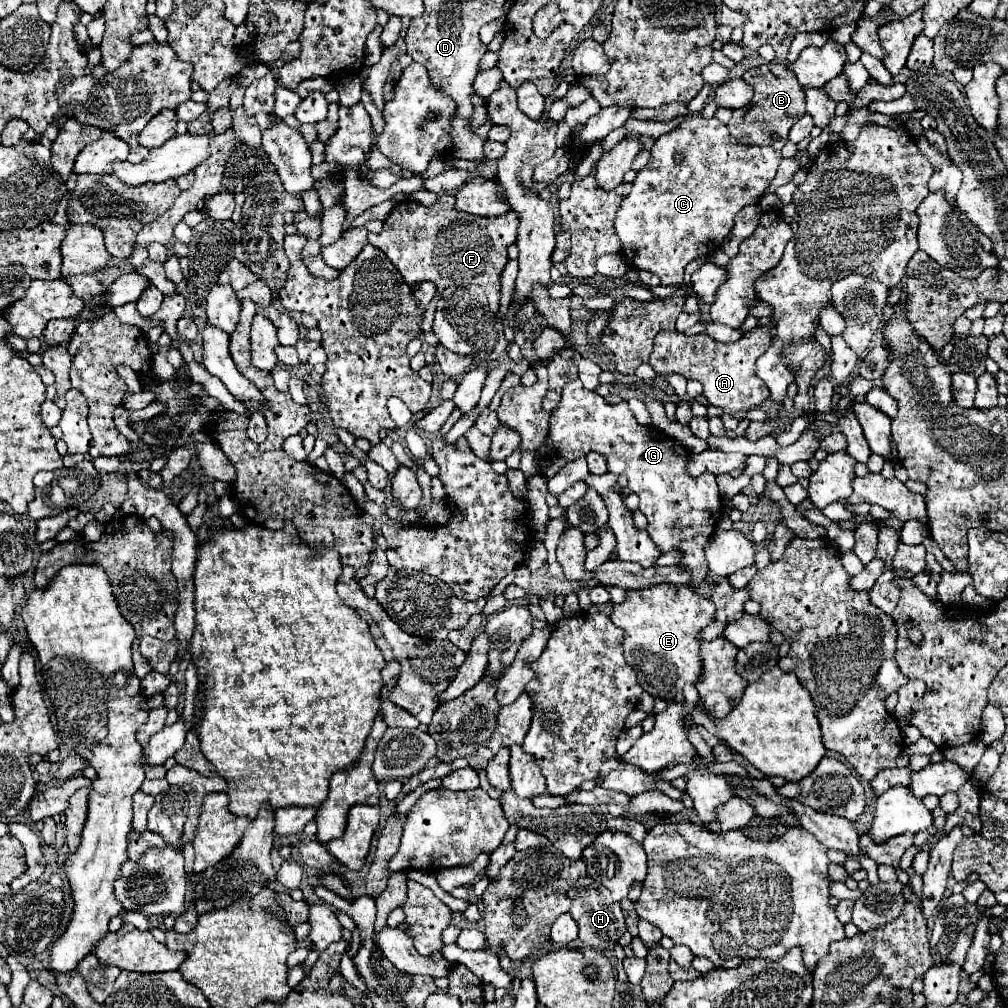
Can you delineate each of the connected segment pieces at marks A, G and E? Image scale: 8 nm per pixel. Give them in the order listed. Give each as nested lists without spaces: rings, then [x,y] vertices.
[[[758,326],[748,332],[744,338],[732,344],[722,344],[710,336],[686,336],[682,332],[660,332],[654,340],[654,352],[650,355],[650,364],[656,370],[658,378],[680,374],[686,380],[698,380],[704,386],[704,396],[712,406],[724,410],[750,410],[764,404],[770,398],[768,386],[756,376],[756,360],[770,348],[772,328]]]
[[[572,380],[564,386],[562,400],[550,414],[550,432],[548,432],[546,444],[548,444],[548,450],[552,454],[556,454],[558,458],[562,458],[566,462],[585,456],[589,452],[600,452],[602,456],[606,456],[606,460],[610,464],[610,472],[616,474],[616,476],[626,476],[630,490],[640,496],[640,510],[648,520],[646,530],[652,536],[654,544],[664,554],[672,548],[680,548],[684,552],[682,564],[692,570],[690,586],[698,584],[698,582],[704,582],[704,578],[708,574],[704,544],[708,542],[710,534],[716,528],[716,518],[720,520],[724,516],[724,504],[722,504],[722,496],[718,492],[718,484],[716,484],[714,474],[706,472],[704,476],[698,476],[698,478],[692,478],[692,476],[686,474],[688,450],[680,442],[668,438],[664,432],[660,432],[652,426],[640,426],[636,422],[634,414],[630,412],[626,400],[622,400],[620,404],[610,406],[596,392],[590,392],[590,390],[582,388],[580,380]]]
[[[658,584],[626,592],[624,604],[614,604],[612,622],[624,630],[624,658],[636,670],[640,686],[654,698],[662,692],[680,692],[684,684],[696,684],[702,672],[696,634],[714,620],[712,600],[686,584]]]

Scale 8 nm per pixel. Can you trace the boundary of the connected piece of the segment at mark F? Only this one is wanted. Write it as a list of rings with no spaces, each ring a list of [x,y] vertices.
[[[446,192],[446,194],[440,194],[436,204],[432,206],[424,206],[412,200],[396,204],[384,222],[384,230],[380,234],[368,234],[368,240],[372,246],[380,248],[388,256],[388,260],[398,268],[406,284],[430,281],[434,284],[442,284],[442,290],[446,286],[478,284],[486,290],[488,306],[496,314],[500,306],[501,295],[501,285],[498,280],[508,260],[506,248],[512,242],[516,242],[516,228],[518,228],[518,214],[514,210],[506,212],[504,216],[496,216],[496,218],[480,218],[480,216],[464,214],[454,208],[454,192]]]

